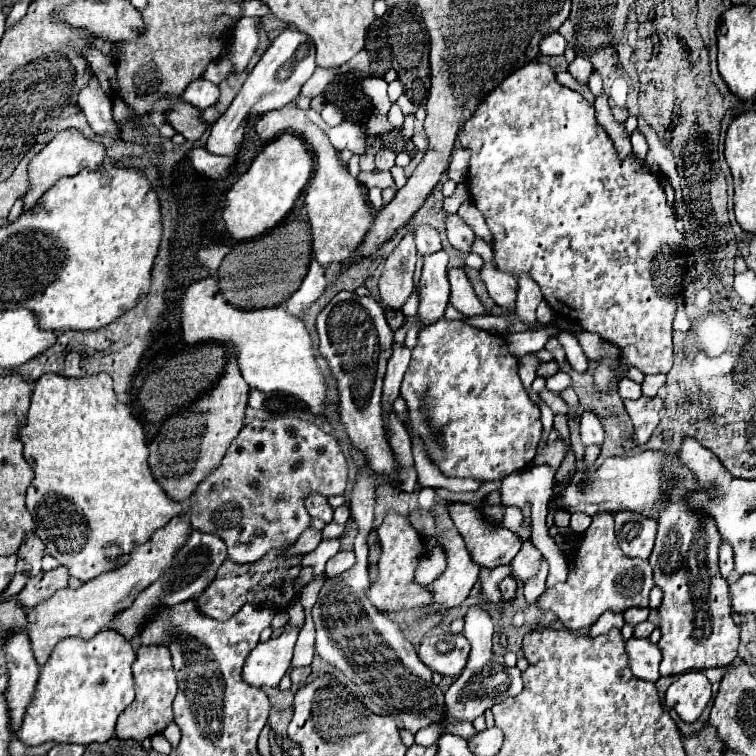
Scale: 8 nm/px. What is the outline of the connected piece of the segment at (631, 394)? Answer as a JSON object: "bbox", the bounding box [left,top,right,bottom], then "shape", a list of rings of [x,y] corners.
{"bbox":[618,378,642,400],"shape":[[[622,378],[618,382],[618,394],[622,400],[636,400],[642,396],[642,390],[640,390],[640,384],[634,382],[634,380],[628,380],[628,378]]]}

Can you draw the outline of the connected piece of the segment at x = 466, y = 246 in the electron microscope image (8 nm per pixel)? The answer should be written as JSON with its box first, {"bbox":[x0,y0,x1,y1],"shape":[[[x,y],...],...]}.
{"bbox":[446,214,476,252],"shape":[[[458,214],[446,216],[446,234],[448,234],[448,240],[454,248],[458,248],[462,252],[472,250],[472,242],[474,242],[476,234]]]}

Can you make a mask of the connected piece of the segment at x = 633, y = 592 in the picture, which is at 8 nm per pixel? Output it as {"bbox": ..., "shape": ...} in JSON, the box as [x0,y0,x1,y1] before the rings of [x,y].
{"bbox":[538,512,656,632],"shape":[[[598,512],[590,528],[582,534],[582,544],[576,548],[576,568],[570,568],[570,578],[558,586],[546,588],[538,598],[542,610],[554,612],[562,624],[576,632],[592,626],[606,610],[628,610],[632,606],[648,606],[650,590],[656,586],[648,560],[624,556],[614,532],[614,516]]]}

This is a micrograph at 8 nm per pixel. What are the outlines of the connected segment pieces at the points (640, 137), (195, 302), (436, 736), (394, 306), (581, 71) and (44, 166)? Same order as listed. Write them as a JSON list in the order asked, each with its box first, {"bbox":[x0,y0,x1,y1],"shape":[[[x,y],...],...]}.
[{"bbox":[632,128,648,158],"shape":[[[636,128],[634,132],[632,132],[632,152],[634,154],[638,154],[638,158],[646,158],[646,150],[648,150],[648,144],[646,144],[646,138],[644,138],[644,134]]]},{"bbox":[182,278,326,416],"shape":[[[214,278],[200,280],[186,288],[182,298],[182,336],[188,344],[216,340],[228,350],[238,352],[244,380],[262,394],[284,394],[302,400],[314,416],[324,416],[326,378],[316,364],[312,338],[302,320],[290,316],[282,306],[242,312],[224,302]]]},{"bbox":[416,724,442,746],"shape":[[[432,724],[428,728],[422,728],[416,732],[416,744],[420,746],[430,746],[430,744],[436,744],[440,740],[440,728],[442,724]]]},{"bbox":[378,232,418,310],"shape":[[[408,232],[394,252],[386,258],[384,270],[378,278],[378,292],[386,310],[402,310],[414,292],[414,264],[418,252],[414,246],[414,232]]]},{"bbox":[568,56,594,84],"shape":[[[576,56],[574,62],[570,62],[570,66],[568,66],[568,72],[570,72],[576,80],[580,80],[580,82],[584,82],[584,84],[588,84],[588,78],[590,78],[592,70],[594,70],[594,68],[592,68],[590,60],[588,60],[588,58],[582,58],[582,56]]]},{"bbox":[24,130,104,210],"shape":[[[62,130],[54,136],[54,140],[50,140],[28,164],[28,192],[24,194],[24,210],[32,210],[40,204],[44,192],[48,192],[56,180],[64,178],[64,176],[76,176],[78,172],[82,172],[84,168],[90,170],[98,170],[98,166],[104,162],[104,148],[82,136],[78,130]]]}]

